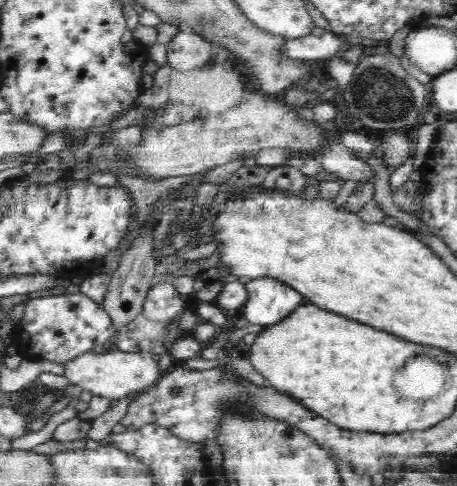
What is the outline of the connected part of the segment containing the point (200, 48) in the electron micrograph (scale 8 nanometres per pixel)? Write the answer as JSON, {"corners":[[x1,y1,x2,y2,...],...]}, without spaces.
{"corners":[[186,28,180,29,167,45,167,58,171,67,186,70,212,61,211,44]]}

